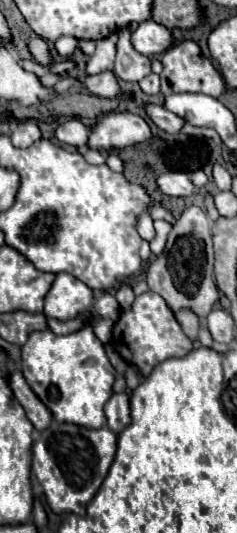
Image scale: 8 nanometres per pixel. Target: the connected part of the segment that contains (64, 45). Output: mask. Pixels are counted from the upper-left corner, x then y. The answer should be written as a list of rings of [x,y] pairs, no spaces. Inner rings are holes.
[[[62,37],[56,41],[56,51],[60,53],[60,55],[64,55],[64,57],[71,56],[75,49],[77,48],[78,40],[73,37]]]

